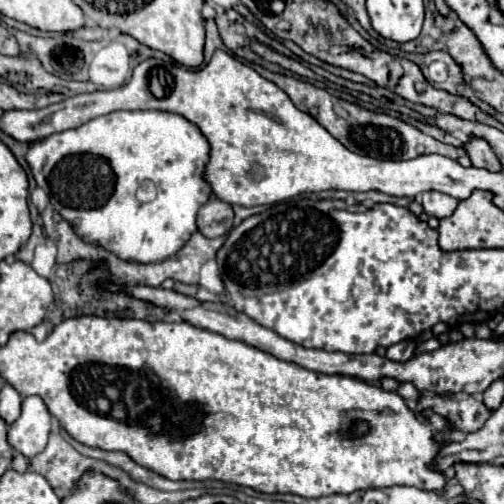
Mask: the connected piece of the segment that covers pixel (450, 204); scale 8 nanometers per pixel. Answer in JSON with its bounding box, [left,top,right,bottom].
[421,191,459,219]

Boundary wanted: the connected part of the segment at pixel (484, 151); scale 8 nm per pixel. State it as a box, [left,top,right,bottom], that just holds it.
[463,137,501,171]

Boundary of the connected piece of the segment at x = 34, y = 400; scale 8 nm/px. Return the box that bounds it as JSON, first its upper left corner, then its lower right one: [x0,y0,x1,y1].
[7,397,51,457]

